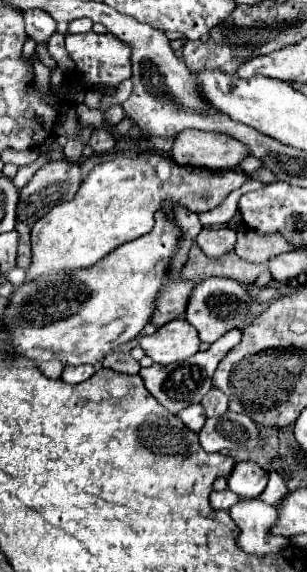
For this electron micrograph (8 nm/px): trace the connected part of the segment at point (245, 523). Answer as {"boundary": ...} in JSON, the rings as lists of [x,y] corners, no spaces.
{"boundary":[[[260,499],[238,501],[234,507],[230,507],[230,517],[240,527],[242,537],[238,537],[238,545],[246,553],[278,553],[278,549],[284,549],[288,545],[288,539],[282,539],[272,533],[272,525],[278,517],[276,507]]]}

